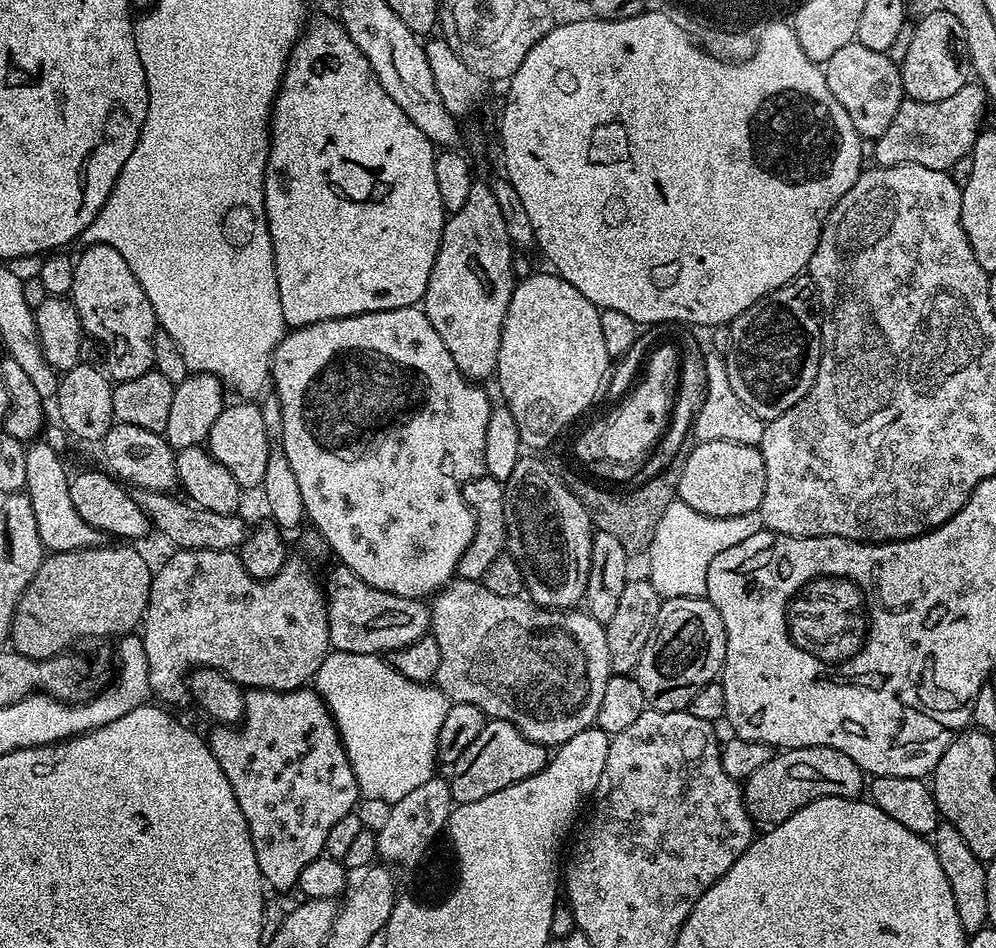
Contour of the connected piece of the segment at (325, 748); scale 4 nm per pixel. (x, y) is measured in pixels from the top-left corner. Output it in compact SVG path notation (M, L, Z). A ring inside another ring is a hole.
M308 686L289 692L254 688L244 692L244 714L238 727L216 726L213 729L212 736L207 737L208 746L214 758L218 758L222 774L226 774L226 782L230 782L234 798L238 798L265 885L280 892L287 888L295 889L302 870L306 870L314 858L325 855L326 837L334 822L346 818L346 814L357 807L356 800L361 799L360 787L332 711L324 705L320 693Z

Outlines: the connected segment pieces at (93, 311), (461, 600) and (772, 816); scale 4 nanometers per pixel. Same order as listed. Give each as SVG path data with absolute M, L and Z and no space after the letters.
M89 243L87 247L74 260L72 305L78 310L85 333L104 347L108 355L107 375L116 382L142 378L154 368L154 338L158 331L154 306L146 298L146 290L138 286L134 270L126 266L126 258L114 246Z
M453 579L444 585L439 592L431 597L432 626L430 635L438 642L438 650L442 650L442 662L438 662L438 674L434 684L439 688L449 701L454 704L469 704L478 706L485 717L494 720L510 722L526 738L545 746L559 746L574 738L574 734L582 734L582 730L593 727L596 723L598 706L601 705L602 694L605 693L606 684L613 675L610 666L609 647L606 642L605 625L595 620L585 610L553 610L540 608L524 596L506 598L502 594L493 594L486 590L486 586L478 580Z
M789 748L773 755L766 766L758 766L748 780L743 781L744 805L757 825L781 824L790 814L802 810L810 802L827 796L841 796L847 800L863 797L866 792L866 773L846 758L842 750L833 748Z

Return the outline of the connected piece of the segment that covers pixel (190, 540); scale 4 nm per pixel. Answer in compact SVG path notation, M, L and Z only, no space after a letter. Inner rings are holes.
M133 487L131 489L134 502L146 514L149 525L156 528L169 540L176 544L177 549L193 548L194 550L218 550L230 552L239 549L244 543L250 531L249 525L244 525L243 515L227 516L226 514L214 514L205 508L197 508L195 504L176 494L155 492L145 488Z

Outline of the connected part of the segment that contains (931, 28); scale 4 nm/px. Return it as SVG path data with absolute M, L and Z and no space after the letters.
M945 8L929 10L915 21L914 39L910 41L910 50L906 62L900 65L900 77L904 83L904 94L909 100L918 102L942 102L950 94L958 94L964 84L970 80L970 61L966 34L954 14Z

